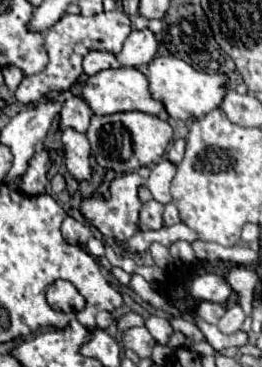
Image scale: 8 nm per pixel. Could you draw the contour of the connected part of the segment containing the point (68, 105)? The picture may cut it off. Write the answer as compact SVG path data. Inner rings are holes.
M80 96L68 98L60 112L60 120L62 120L60 128L74 128L78 132L86 132L90 124L90 116L92 116L92 110L84 98Z

